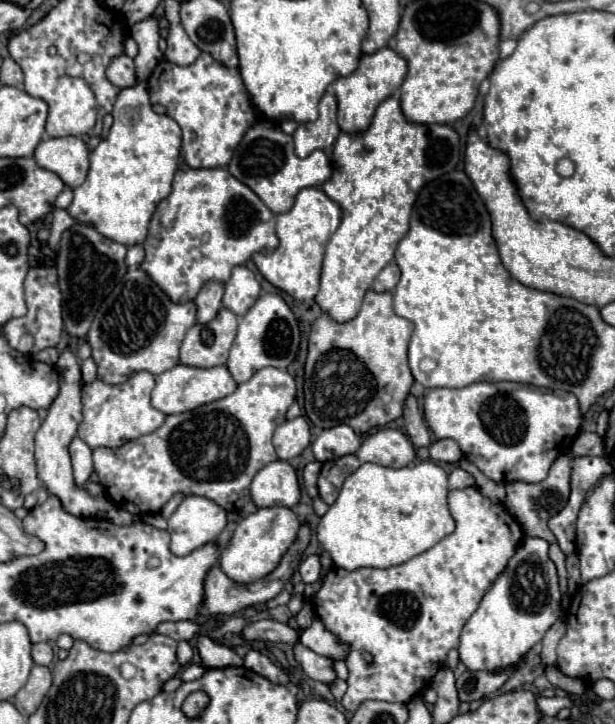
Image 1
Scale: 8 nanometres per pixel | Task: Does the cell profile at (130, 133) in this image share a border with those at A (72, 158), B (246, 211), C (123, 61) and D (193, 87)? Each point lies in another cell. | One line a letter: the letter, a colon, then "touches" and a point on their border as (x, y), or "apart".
A: touches (87, 172)
B: touches (159, 202)
C: touches (135, 75)
D: touches (181, 134)

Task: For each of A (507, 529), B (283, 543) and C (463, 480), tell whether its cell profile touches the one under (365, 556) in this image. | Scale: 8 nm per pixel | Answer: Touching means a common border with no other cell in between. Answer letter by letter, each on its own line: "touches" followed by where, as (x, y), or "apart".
A: touches (413, 556)
B: apart
C: touches (447, 481)

